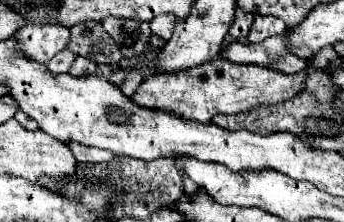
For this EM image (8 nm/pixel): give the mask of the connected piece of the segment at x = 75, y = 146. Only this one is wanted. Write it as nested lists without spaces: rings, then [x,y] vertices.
[[[65,143],[71,151],[73,151],[73,157],[77,161],[83,161],[83,163],[101,163],[101,161],[109,161],[113,159],[115,155],[111,151],[101,151],[101,149],[93,149],[93,147],[81,147],[81,143]]]

